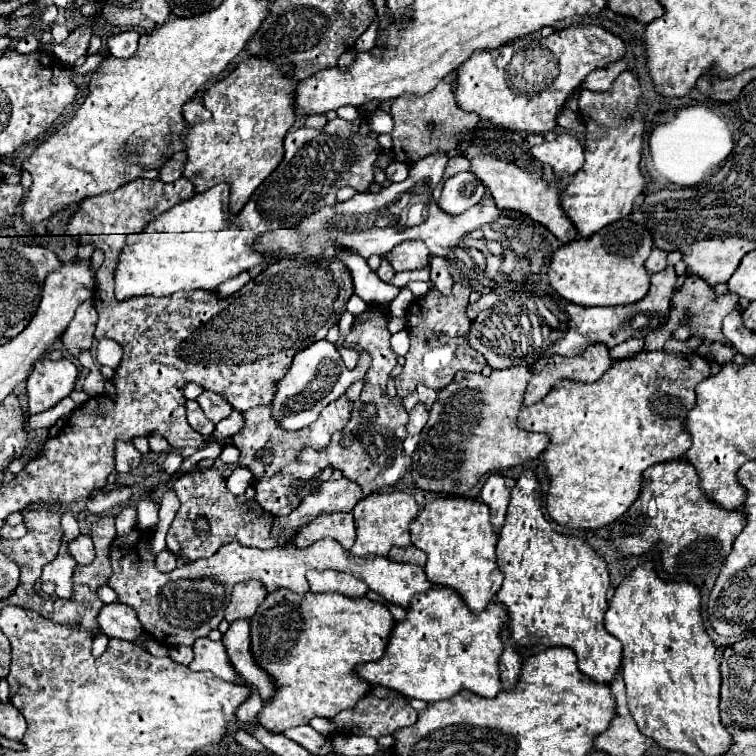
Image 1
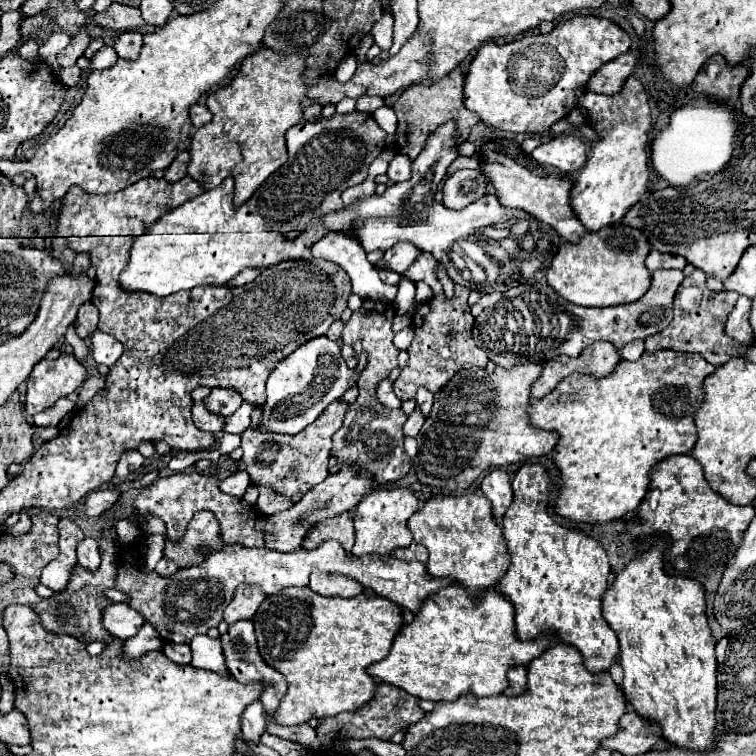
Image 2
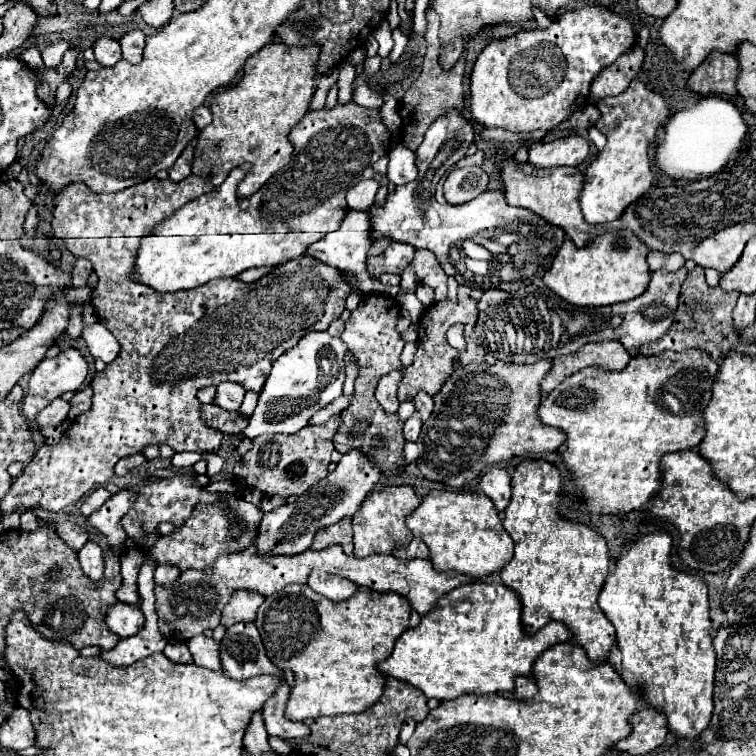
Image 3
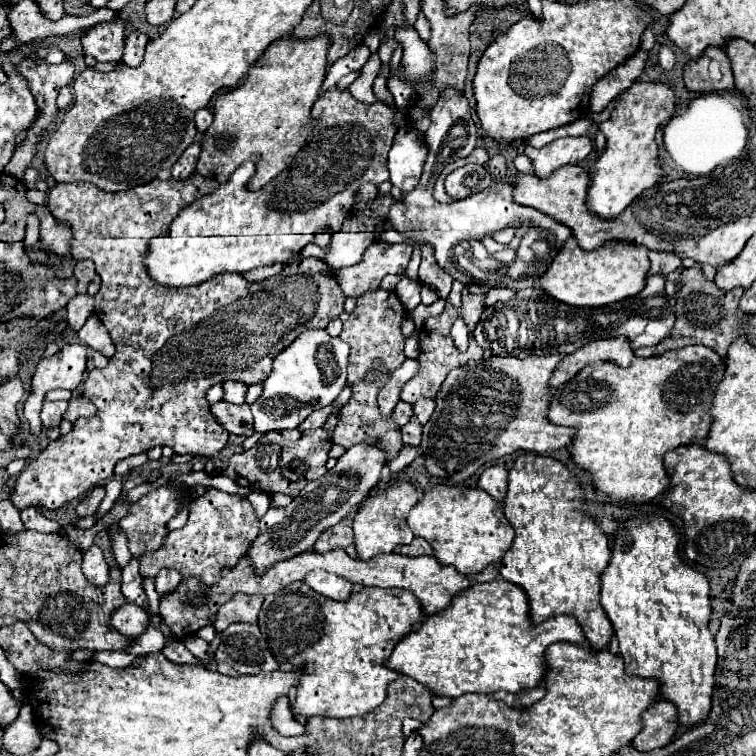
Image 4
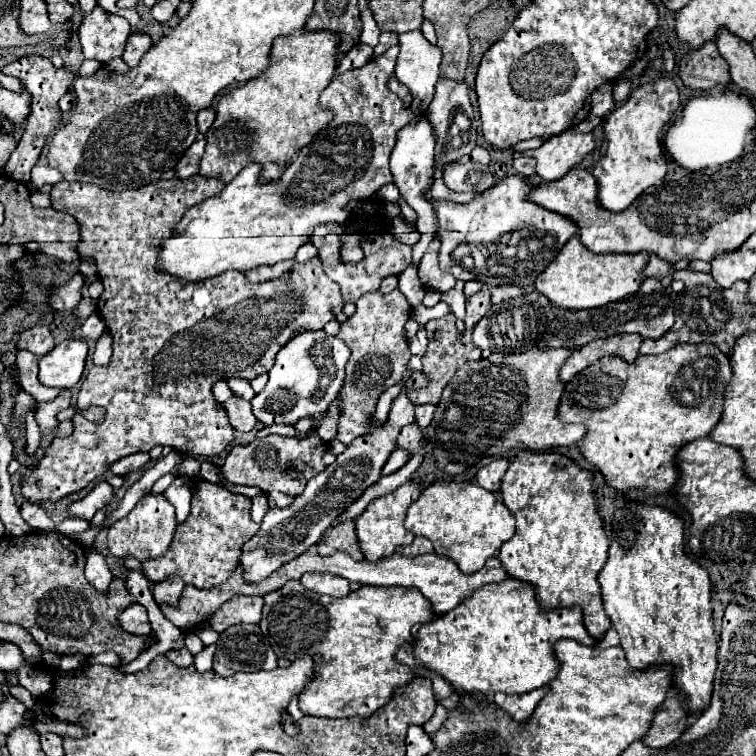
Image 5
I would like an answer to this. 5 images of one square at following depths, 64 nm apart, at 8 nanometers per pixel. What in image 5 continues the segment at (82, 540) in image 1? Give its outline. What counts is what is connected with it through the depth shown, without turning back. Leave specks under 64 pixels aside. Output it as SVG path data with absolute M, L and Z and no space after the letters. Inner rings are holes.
M96 550L88 552L88 564L86 564L86 580L102 594L108 592L108 586L112 582L112 572L108 570L104 556Z

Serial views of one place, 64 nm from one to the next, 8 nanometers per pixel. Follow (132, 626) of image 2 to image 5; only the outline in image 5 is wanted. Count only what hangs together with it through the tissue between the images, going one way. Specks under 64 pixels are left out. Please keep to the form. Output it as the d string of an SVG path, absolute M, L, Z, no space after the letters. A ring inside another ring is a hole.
M130 604L122 614L120 614L120 624L126 628L126 632L134 634L134 632L144 632L144 634L152 634L150 628L150 620L148 620L148 612L144 606L140 604Z

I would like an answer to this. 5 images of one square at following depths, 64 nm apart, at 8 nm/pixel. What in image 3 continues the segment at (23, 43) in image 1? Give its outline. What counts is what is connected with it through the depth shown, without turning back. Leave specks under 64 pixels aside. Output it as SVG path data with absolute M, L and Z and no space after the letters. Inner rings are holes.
M30 46L26 50L20 52L20 58L30 66L30 68L40 68L44 62L42 62L42 56L40 56L40 50L36 46Z

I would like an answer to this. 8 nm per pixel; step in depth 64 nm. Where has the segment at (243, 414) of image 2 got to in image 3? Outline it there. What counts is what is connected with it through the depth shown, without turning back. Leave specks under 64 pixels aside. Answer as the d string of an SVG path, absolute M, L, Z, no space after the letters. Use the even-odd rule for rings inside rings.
M246 392L244 402L242 402L242 406L240 406L240 412L250 416L250 414L254 412L254 408L256 408L256 402L258 402L258 392Z

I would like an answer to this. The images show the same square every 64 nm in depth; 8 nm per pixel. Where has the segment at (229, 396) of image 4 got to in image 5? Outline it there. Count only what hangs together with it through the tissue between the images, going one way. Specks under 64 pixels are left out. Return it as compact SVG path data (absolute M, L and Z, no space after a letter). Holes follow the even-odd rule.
M232 378L232 380L228 380L228 386L230 386L230 390L236 396L240 396L244 400L252 400L256 396L254 390L252 390L252 386L250 386L250 382L244 380L244 378Z

